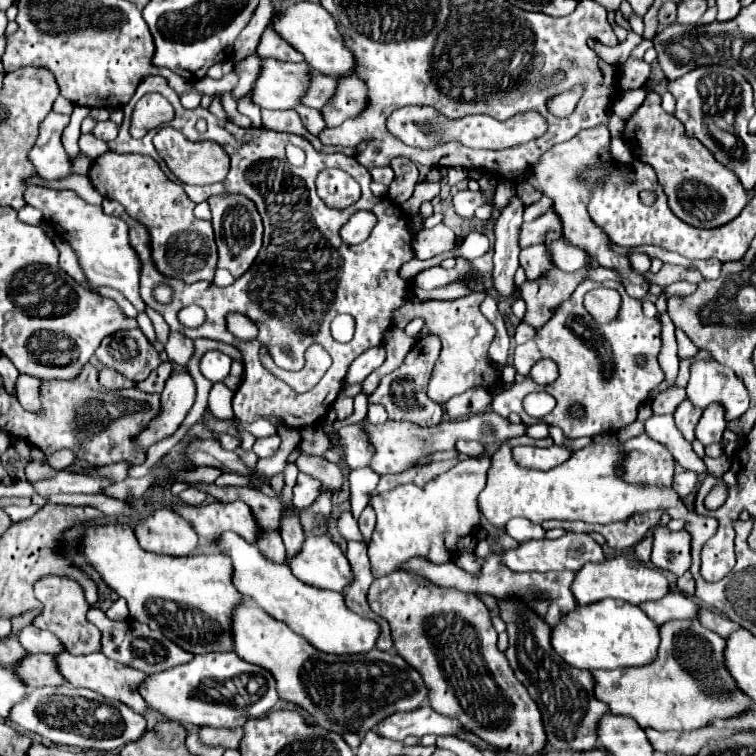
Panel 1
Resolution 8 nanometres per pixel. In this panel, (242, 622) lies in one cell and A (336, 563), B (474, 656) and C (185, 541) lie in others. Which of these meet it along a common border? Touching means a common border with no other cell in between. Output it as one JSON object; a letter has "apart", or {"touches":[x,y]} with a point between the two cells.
{"A":"apart","B":{"touches":[417,670]},"C":"apart"}

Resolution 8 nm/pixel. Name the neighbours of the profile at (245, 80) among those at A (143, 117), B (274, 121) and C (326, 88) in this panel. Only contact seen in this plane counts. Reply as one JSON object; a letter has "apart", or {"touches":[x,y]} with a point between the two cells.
{"A":"apart","B":"apart","C":"apart"}

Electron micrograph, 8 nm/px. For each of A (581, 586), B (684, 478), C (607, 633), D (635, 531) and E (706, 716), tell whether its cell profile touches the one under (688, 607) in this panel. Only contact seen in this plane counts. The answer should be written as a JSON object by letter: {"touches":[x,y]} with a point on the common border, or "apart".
{"A":{"touches":[657,600]},"B":"apart","C":{"touches":[649,615]},"D":"apart","E":{"touches":[678,620]}}

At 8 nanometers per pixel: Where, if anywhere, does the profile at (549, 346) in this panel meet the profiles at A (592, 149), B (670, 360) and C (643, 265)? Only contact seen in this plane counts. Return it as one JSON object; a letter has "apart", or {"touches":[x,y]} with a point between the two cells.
{"A":{"touches":[633,297]},"B":{"touches":[661,348]},"C":"apart"}

